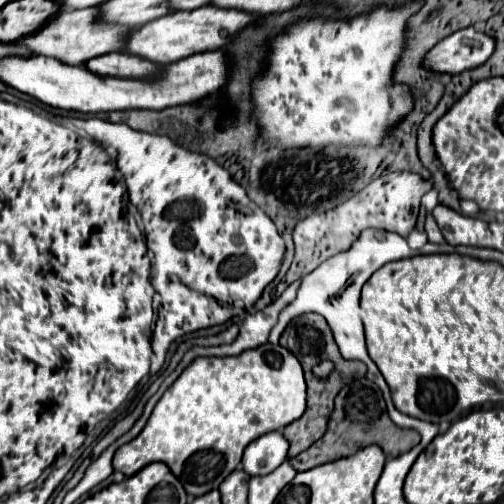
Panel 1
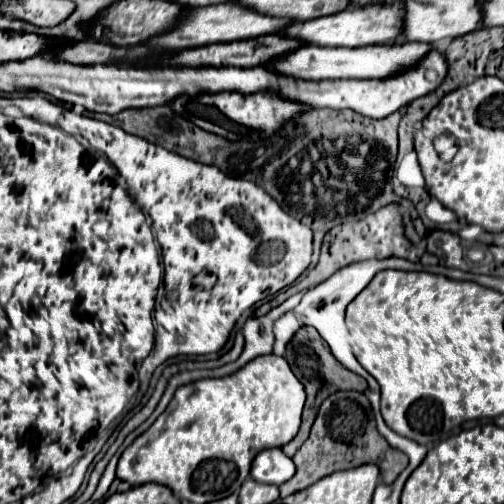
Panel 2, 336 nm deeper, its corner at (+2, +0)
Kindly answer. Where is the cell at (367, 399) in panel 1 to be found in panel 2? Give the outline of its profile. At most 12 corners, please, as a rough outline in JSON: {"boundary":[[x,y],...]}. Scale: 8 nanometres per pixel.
{"boundary":[[334,392],[292,460],[280,498],[376,464],[390,484],[408,456],[374,428],[362,392]]}

